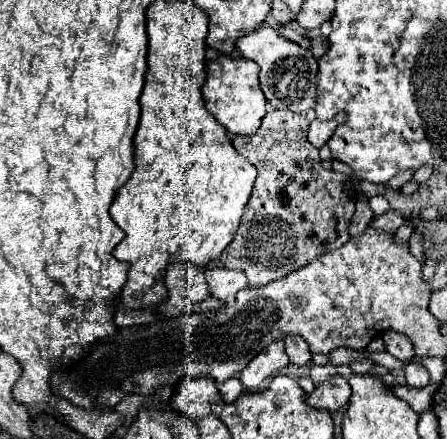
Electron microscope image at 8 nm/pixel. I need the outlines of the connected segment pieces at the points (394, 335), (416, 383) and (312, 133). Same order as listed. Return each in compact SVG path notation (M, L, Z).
M388 330L382 334L384 342L386 342L386 350L398 358L398 360L410 360L414 356L414 346L412 346L412 340L406 336L406 334L400 334L400 332L394 332L394 330Z
M408 364L408 366L404 368L404 372L406 372L406 382L408 382L408 386L412 386L412 388L422 388L422 386L426 386L428 380L430 380L428 370L426 370L424 366L420 366L420 364Z
M312 120L310 122L310 130L308 130L308 140L316 148L322 148L328 142L328 138L334 134L336 126L338 124L334 120Z

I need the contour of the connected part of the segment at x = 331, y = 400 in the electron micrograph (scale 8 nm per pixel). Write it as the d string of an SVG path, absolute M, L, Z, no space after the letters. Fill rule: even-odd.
M336 374L332 378L328 378L326 382L318 384L314 388L314 392L308 394L306 402L314 408L324 408L324 410L336 412L346 406L346 402L350 400L350 394L352 394L352 390L350 390L350 384L346 382L346 378Z

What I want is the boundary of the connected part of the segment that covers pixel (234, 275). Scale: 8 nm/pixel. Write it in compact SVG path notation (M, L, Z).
M224 266L208 270L206 280L212 290L212 296L226 304L232 304L236 300L236 294L248 286L248 278L242 270L228 270Z

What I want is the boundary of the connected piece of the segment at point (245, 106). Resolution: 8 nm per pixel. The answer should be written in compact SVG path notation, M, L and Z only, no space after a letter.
M216 56L206 62L206 82L202 86L202 98L206 110L232 134L254 134L266 114L266 98L258 86L258 66L246 58Z

